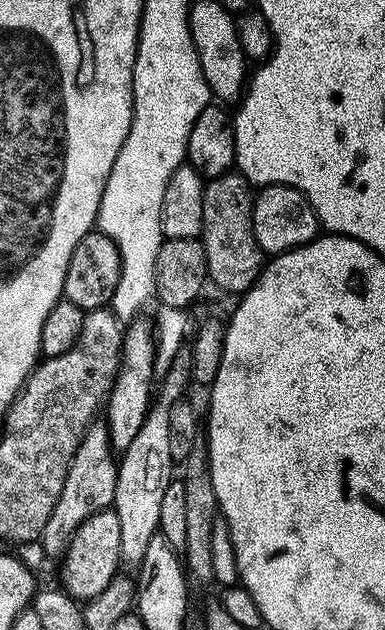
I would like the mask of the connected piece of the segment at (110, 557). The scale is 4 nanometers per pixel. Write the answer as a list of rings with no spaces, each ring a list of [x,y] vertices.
[[[106,510],[91,514],[77,528],[77,533],[69,541],[67,555],[64,557],[65,565],[61,568],[60,587],[64,589],[74,600],[86,602],[95,599],[113,576],[118,575],[121,564],[121,551],[119,550],[119,518],[116,512]]]

